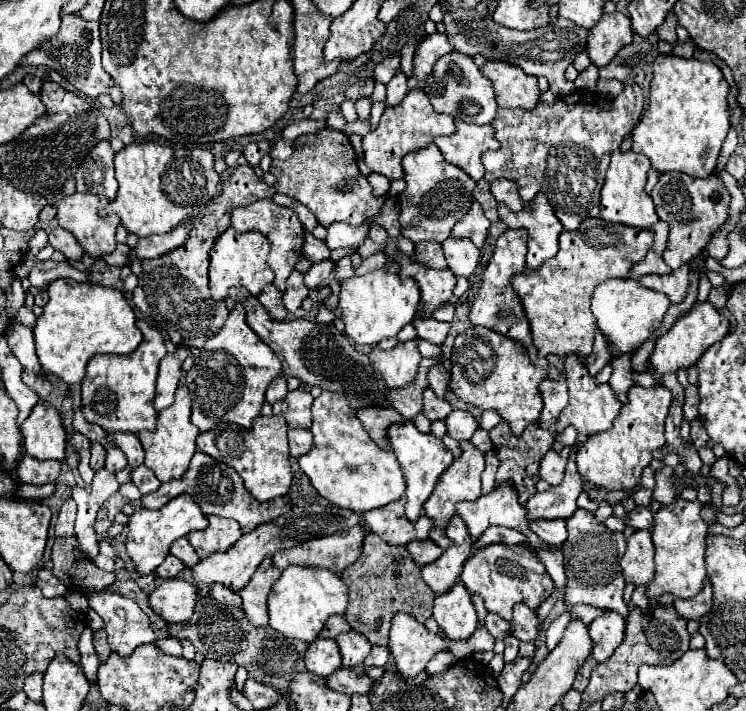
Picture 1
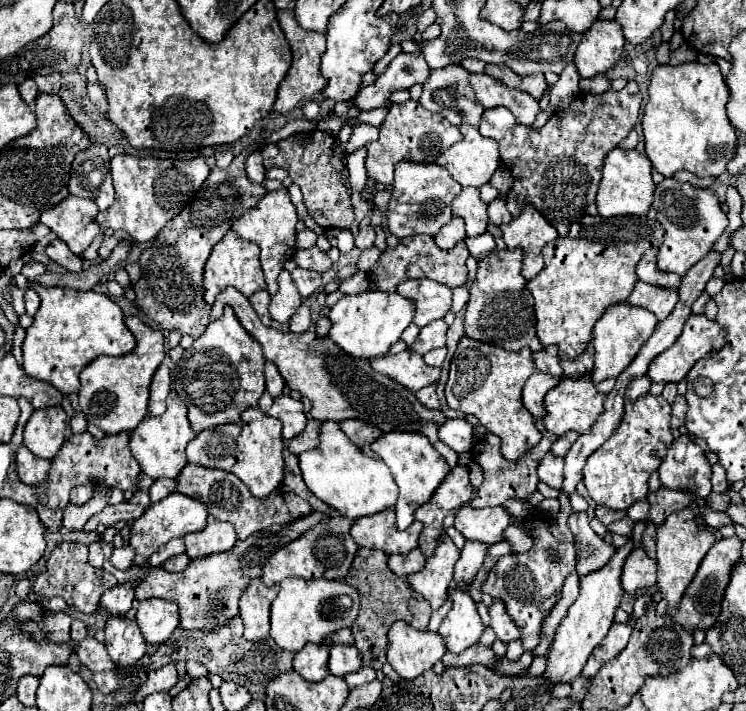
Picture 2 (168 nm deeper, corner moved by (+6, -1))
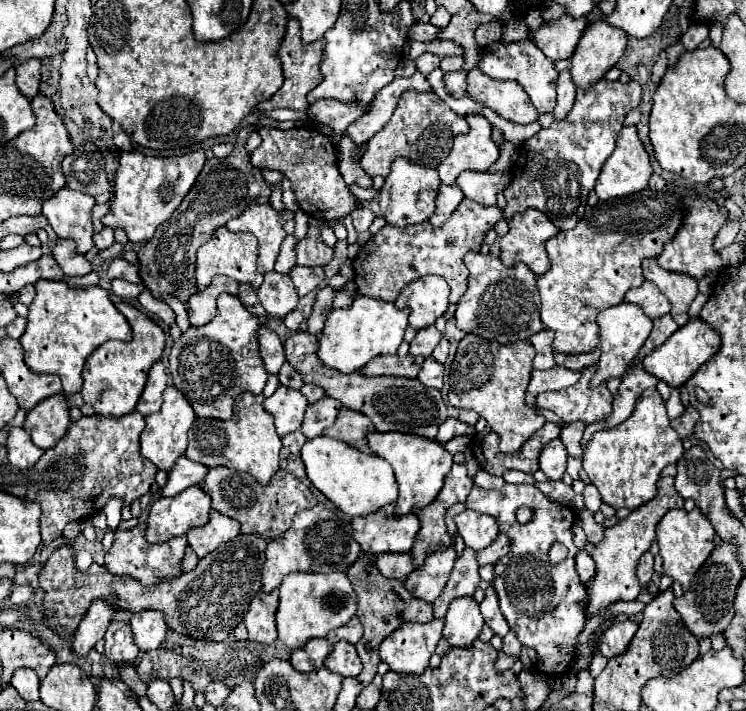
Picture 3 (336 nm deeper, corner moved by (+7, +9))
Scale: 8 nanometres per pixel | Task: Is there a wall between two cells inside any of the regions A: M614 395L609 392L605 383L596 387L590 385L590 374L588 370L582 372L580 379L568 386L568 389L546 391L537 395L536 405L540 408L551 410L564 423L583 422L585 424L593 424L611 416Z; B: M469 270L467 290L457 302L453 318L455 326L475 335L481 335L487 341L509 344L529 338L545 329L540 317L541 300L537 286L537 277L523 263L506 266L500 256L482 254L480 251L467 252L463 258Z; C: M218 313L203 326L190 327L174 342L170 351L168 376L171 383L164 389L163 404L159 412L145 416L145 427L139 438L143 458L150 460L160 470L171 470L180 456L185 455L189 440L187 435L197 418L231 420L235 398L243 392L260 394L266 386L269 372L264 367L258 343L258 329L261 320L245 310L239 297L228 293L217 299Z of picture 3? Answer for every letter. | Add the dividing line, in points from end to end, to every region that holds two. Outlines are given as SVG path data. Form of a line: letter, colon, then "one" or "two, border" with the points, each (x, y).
A: one
B: one
C: two, border (170, 383), (187, 399), (197, 417)

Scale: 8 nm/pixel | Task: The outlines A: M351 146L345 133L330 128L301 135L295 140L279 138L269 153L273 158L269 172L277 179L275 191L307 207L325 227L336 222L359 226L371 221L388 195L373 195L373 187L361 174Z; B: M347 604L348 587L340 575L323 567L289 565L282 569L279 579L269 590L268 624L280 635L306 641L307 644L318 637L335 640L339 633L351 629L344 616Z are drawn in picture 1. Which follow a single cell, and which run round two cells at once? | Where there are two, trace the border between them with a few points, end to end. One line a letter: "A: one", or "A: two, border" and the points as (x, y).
A: two, border (294, 140), (294, 150), (289, 156), (283, 159), (273, 159)
B: two, border (343, 615), (332, 614), (323, 624), (318, 636)

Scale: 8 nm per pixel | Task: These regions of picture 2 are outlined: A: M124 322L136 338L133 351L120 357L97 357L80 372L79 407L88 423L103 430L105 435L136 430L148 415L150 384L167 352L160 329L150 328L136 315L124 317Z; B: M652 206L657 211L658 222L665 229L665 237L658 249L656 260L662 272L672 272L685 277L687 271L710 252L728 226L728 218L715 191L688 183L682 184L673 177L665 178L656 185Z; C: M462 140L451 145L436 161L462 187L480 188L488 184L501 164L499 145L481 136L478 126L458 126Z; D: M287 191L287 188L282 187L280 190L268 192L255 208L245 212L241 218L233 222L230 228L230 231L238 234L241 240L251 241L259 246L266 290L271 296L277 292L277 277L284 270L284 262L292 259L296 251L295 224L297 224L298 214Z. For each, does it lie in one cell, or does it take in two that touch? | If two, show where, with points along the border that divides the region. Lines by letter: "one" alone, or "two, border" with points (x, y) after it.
A: one
B: one
C: one
D: one

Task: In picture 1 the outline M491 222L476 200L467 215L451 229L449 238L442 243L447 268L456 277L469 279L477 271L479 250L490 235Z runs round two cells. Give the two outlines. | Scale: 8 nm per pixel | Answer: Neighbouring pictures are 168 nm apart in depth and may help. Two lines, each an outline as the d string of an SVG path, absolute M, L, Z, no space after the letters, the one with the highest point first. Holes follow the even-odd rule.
M476 200L467 215L451 229L449 238L468 239L477 249L481 249L490 235L491 222L483 212L483 208Z
M445 239L442 248L447 268L456 277L467 277L469 279L477 271L480 249L477 249L468 239Z

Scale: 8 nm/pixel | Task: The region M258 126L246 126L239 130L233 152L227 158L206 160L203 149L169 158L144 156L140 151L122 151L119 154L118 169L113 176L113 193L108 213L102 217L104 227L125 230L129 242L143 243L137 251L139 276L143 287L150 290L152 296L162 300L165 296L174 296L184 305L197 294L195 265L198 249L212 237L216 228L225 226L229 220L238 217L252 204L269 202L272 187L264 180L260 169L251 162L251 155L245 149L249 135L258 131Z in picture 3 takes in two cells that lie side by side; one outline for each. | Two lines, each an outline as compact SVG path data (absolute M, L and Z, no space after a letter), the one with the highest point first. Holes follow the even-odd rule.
M255 124L243 127L233 144L233 152L227 158L206 160L196 177L196 183L174 210L172 217L160 224L152 238L143 242L142 248L137 251L141 283L154 298L162 300L165 296L174 296L182 304L189 305L189 299L199 291L195 280L198 249L212 237L216 228L238 217L246 207L269 202L273 186L264 180L260 169L252 165L251 155L245 149L249 135L258 130Z
M205 150L169 158L144 156L140 151L122 151L113 176L113 193L108 213L102 217L104 227L125 230L129 242L143 243L152 238L156 228L172 217L206 162Z

